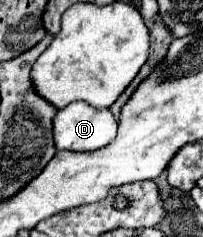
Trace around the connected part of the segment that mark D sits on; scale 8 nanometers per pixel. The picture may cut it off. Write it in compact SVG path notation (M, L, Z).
M73 102L53 118L53 138L57 150L91 152L115 140L117 120L109 108L97 110L87 102Z

